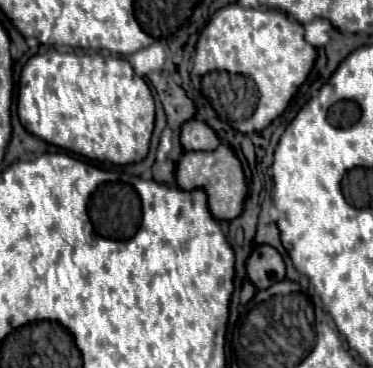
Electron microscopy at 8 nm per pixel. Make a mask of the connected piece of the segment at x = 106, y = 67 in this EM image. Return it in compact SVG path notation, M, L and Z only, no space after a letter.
M50 49L42 55L34 55L22 69L18 115L28 133L38 135L52 145L90 159L126 165L142 161L148 153L154 127L154 99L146 81L134 73L132 65L124 57L102 57L100 53L76 55Z

